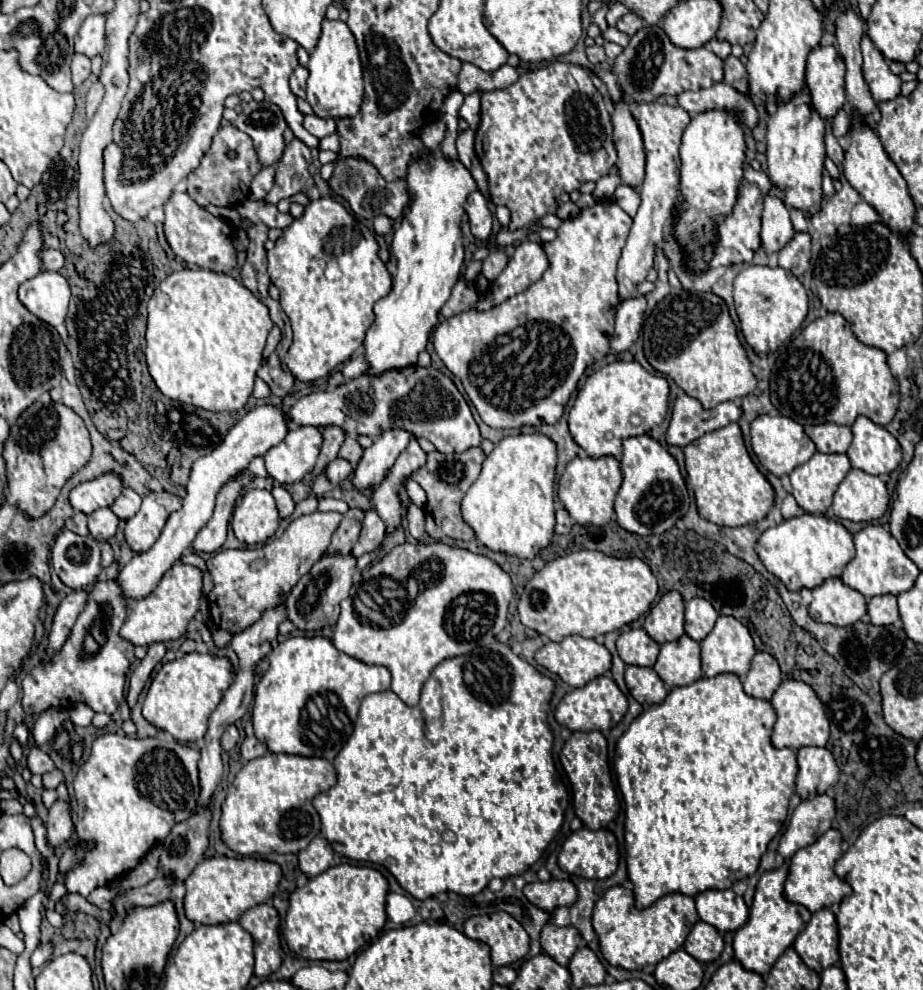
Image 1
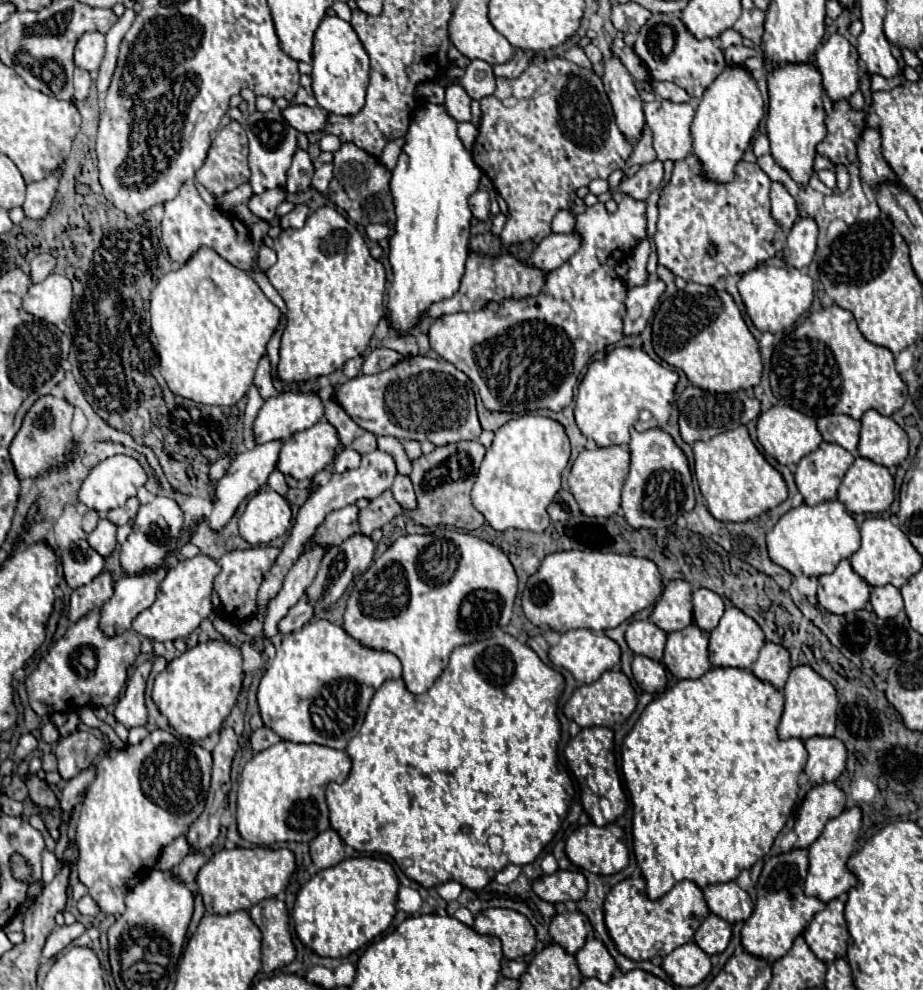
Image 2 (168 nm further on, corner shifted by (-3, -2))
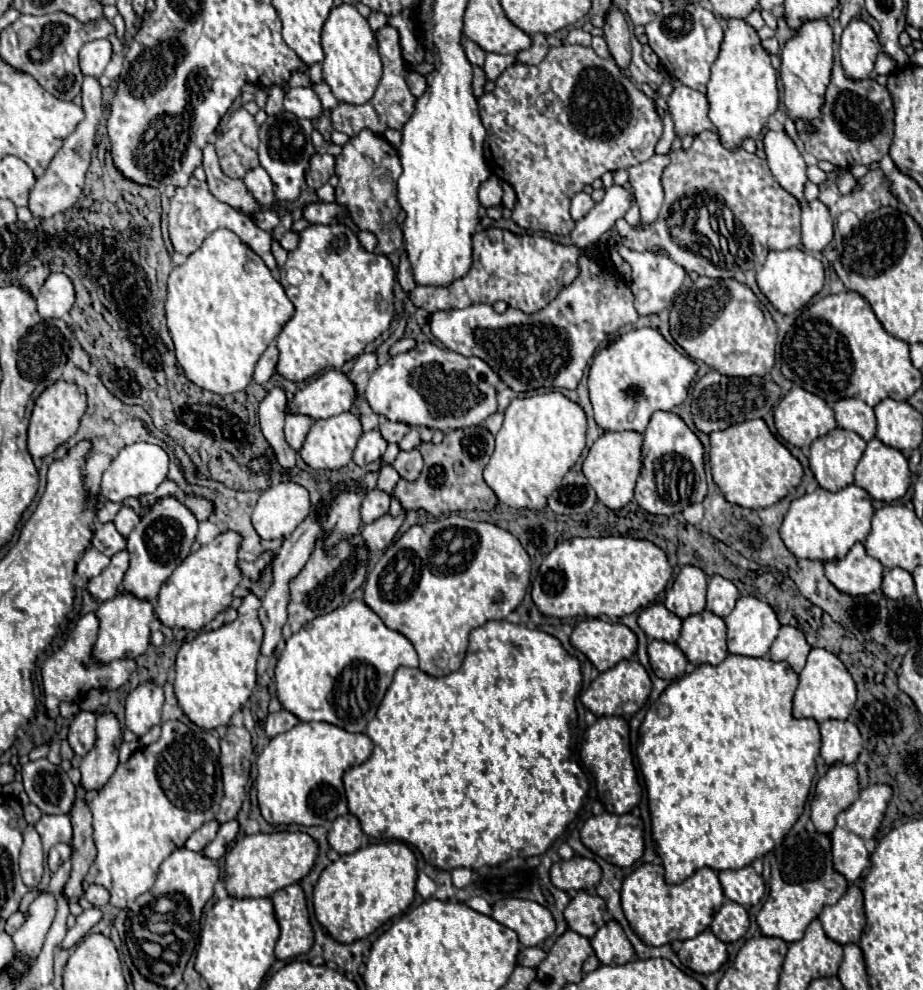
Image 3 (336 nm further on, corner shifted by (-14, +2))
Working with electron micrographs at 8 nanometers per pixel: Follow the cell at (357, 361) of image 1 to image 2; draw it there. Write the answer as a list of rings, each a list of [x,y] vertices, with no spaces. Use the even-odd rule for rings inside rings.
[[[374,348],[372,352],[368,352],[364,356],[364,364],[362,364],[362,374],[378,374],[382,370],[388,370],[390,366],[394,366],[396,362],[400,362],[404,356],[390,350],[390,348]]]

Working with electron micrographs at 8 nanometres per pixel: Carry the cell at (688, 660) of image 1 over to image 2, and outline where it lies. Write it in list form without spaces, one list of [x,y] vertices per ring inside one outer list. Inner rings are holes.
[[[692,624],[668,634],[662,662],[676,680],[698,680],[712,668],[708,660],[708,634]]]

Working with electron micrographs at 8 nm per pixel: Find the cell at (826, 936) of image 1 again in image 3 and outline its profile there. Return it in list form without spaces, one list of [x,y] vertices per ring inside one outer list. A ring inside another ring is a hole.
[[[849,886],[849,890],[839,898],[837,904],[825,906],[819,914],[825,934],[839,942],[859,942],[865,928],[865,910],[863,910],[863,892],[859,886]]]

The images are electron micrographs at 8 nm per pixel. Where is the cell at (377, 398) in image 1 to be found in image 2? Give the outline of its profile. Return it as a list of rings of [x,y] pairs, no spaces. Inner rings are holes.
[[[414,356],[414,358],[404,358],[392,368],[378,372],[374,376],[358,374],[356,378],[336,388],[334,400],[338,402],[338,406],[342,406],[348,412],[348,416],[360,428],[372,432],[374,436],[394,436],[398,440],[406,438],[406,440],[418,440],[418,442],[430,440],[434,446],[446,446],[460,440],[478,440],[478,436],[482,434],[482,428],[476,416],[472,382],[468,380],[468,376],[464,376],[464,372],[460,372],[456,366],[448,364],[442,358],[434,360],[430,356]],[[390,382],[392,382],[392,414],[386,404],[386,392],[390,390]]]

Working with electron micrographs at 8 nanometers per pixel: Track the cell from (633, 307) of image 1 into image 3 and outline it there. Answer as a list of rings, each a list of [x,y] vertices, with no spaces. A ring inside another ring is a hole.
[[[625,246],[619,248],[619,254],[631,264],[633,268],[633,274],[631,274],[631,292],[635,296],[635,310],[639,316],[647,316],[647,314],[657,314],[661,312],[663,308],[671,306],[675,294],[679,292],[687,272],[683,266],[675,264],[669,256],[665,254],[659,254],[659,252],[653,252],[653,250],[645,250],[645,252],[633,252],[633,250],[627,250]]]

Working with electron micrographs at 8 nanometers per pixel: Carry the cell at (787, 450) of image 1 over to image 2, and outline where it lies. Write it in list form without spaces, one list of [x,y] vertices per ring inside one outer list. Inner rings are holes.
[[[780,406],[770,408],[768,412],[760,414],[756,428],[758,428],[758,442],[764,448],[764,452],[768,456],[772,456],[778,464],[784,464],[784,466],[798,464],[800,458],[814,452],[822,442],[822,436],[816,428],[816,422],[812,418],[792,410],[792,408],[780,408]]]

